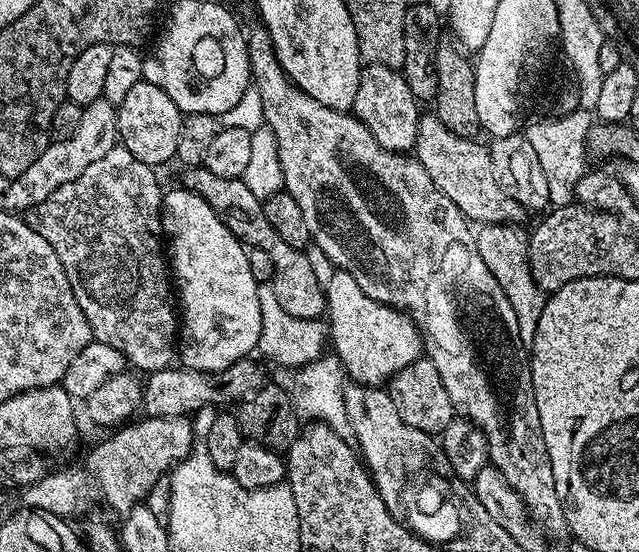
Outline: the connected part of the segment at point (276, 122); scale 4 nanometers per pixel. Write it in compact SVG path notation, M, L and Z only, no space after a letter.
M263 32L261 34L256 33L253 37L251 34L250 60L252 63L251 80L254 82L254 87L258 93L262 95L264 125L272 130L272 134L278 143L278 157L282 163L284 189L296 200L298 207L302 207L302 216L306 219L309 238L311 238L315 245L322 247L322 251L326 251L326 255L332 260L332 264L337 270L352 273L358 283L358 287L362 287L362 291L366 291L366 295L370 295L370 299L380 301L384 305L393 305L396 309L408 313L412 320L416 322L427 348L429 350L432 348L430 360L438 367L438 375L442 375L442 383L446 387L446 395L450 395L450 399L457 410L467 417L468 420L475 421L480 426L480 430L486 435L489 462L495 465L498 471L506 477L506 481L508 481L510 486L521 495L525 507L528 509L528 514L536 525L552 535L563 530L565 532L569 528L568 521L564 517L564 505L561 503L560 496L556 490L550 455L546 451L546 439L542 435L542 423L538 415L538 403L536 402L534 383L532 382L530 353L526 348L525 338L520 336L520 314L514 311L514 307L510 303L503 285L500 284L498 278L490 271L486 259L482 259L477 234L474 232L468 218L465 217L464 213L454 203L454 199L447 197L436 186L434 179L430 179L426 167L420 165L415 156L395 153L393 149L382 147L382 143L374 137L370 127L360 120L355 112L331 109L309 95L306 90L300 88L285 73L284 67L280 63L280 58L276 56L276 47L273 45L270 36L265 35Z

